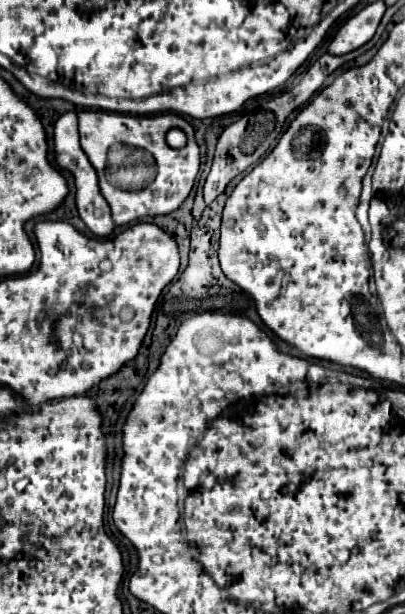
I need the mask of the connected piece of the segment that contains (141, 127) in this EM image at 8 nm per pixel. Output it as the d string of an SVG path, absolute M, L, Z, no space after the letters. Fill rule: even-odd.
M81 110L79 114L79 134L81 134L81 148L87 154L89 162L93 164L99 176L99 188L103 198L111 208L111 218L117 226L127 226L139 222L147 216L169 214L181 206L181 202L189 196L195 176L199 172L199 148L195 142L193 128L189 122L177 114L157 114L157 116L117 116L103 110ZM171 128L181 128L187 134L185 148L173 150L165 142L165 134Z

